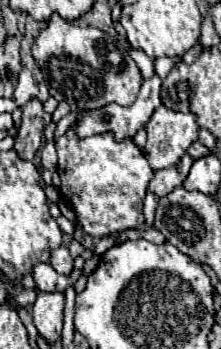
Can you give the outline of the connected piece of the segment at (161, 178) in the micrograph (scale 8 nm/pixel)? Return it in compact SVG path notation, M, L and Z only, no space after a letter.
M185 154L177 164L173 164L171 168L163 168L163 170L157 170L153 180L149 182L149 190L155 192L157 196L163 196L163 194L169 194L173 188L181 186L183 180L187 178L189 174L189 168L191 168L193 160L189 154Z

